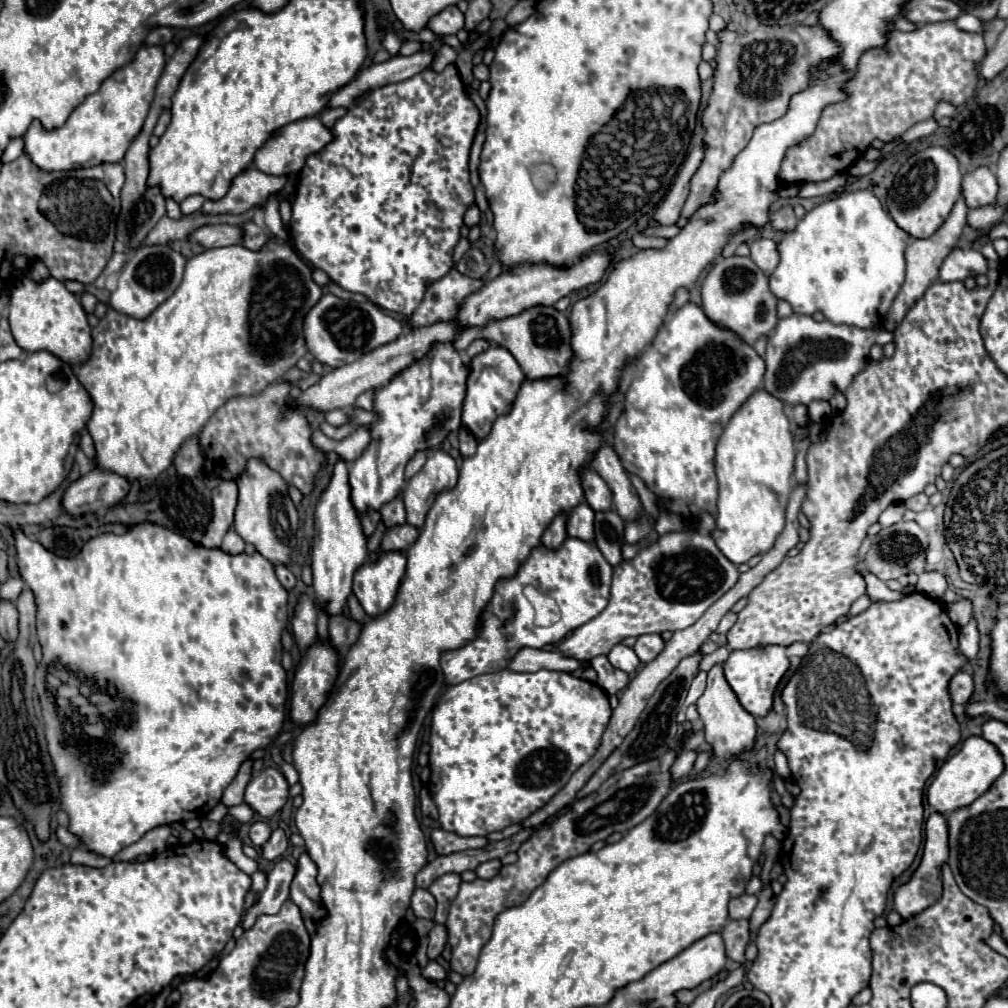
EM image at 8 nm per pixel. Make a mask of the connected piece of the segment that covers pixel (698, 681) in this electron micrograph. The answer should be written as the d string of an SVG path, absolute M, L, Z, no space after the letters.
M703 671L697 673L697 677L693 679L693 683L691 683L691 687L689 687L685 705L691 705L691 703L695 703L695 701L701 697L701 693L703 693L703 689L705 689L705 679L707 679L707 675L705 675Z

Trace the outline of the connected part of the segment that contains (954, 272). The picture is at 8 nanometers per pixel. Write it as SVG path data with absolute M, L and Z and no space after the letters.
M953 249L949 257L943 261L939 271L939 281L963 281L965 277L975 277L979 273L987 273L985 257L977 249Z

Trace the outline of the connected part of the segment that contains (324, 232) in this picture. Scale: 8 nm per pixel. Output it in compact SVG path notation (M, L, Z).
M447 65L441 73L425 69L401 83L391 83L391 85L371 91L363 103L347 109L347 113L341 119L337 119L335 127L331 129L333 141L329 145L325 145L325 149L321 149L319 153L309 155L305 161L305 167L299 173L293 215L289 221L289 233L291 233L291 237L295 237L293 245L299 251L299 255L303 259L307 259L313 267L323 269L329 275L329 279L335 281L345 291L361 293L361 295L369 297L375 305L379 305L387 311L411 315L417 309L417 305L421 303L421 299L427 291L427 285L441 279L443 275L447 275L447 271L453 267L451 255L453 255L453 247L459 241L463 215L471 205L475 205L475 193L473 193L473 185L469 183L467 163L469 163L469 149L471 149L473 137L477 133L479 121L481 121L481 113L475 107L475 103L469 99L455 65Z

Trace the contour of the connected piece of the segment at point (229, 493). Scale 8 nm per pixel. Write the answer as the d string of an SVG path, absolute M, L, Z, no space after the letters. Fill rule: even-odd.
M223 481L213 489L213 519L201 539L203 547L221 547L221 539L233 525L233 511L237 505L235 481Z

